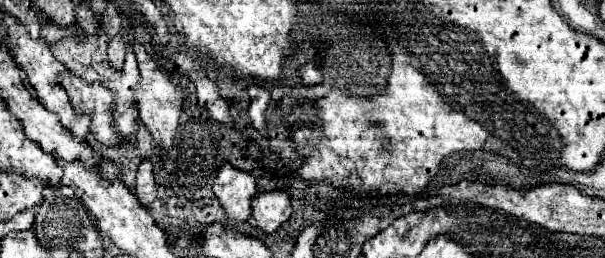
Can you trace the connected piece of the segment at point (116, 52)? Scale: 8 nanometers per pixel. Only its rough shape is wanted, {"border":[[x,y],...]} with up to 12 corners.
{"border":[[120,35],[108,43],[108,61],[118,69],[124,63],[124,41]]}

